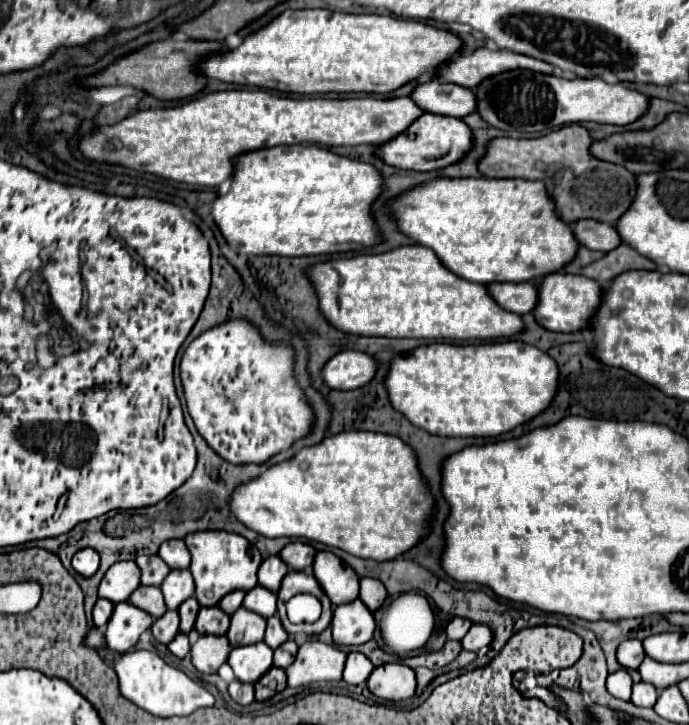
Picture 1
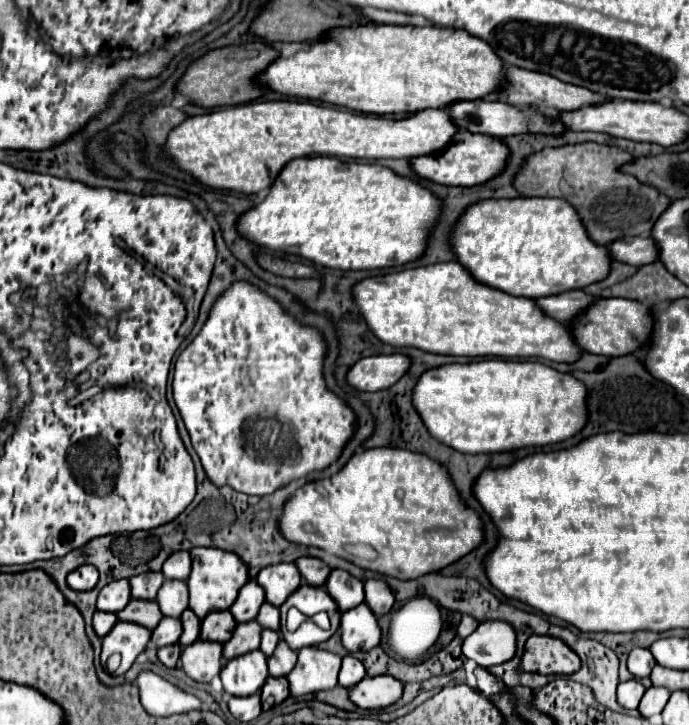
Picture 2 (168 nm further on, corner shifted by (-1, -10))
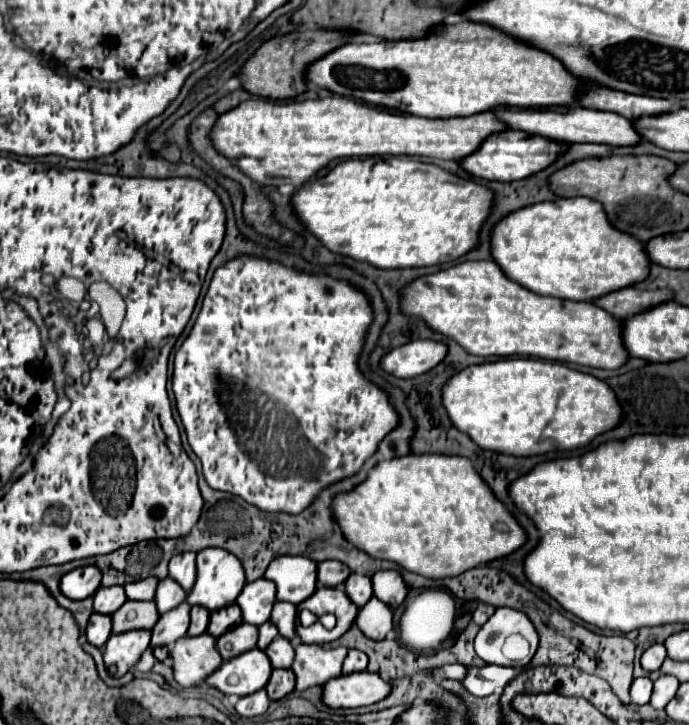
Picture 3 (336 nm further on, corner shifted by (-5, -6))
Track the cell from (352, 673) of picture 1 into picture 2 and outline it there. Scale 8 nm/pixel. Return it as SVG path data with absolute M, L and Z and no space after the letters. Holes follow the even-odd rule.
M353 656L343 658L343 666L341 666L341 672L339 672L339 686L351 690L365 676L367 676L365 666L357 658L353 658Z

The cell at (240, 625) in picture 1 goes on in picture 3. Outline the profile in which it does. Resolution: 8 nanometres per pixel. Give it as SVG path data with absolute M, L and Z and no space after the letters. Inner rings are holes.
M239 624L231 632L225 632L223 636L217 638L217 650L223 660L231 660L233 656L239 656L247 650L253 650L257 646L257 628L251 624ZM231 642L233 648L227 650L225 644Z

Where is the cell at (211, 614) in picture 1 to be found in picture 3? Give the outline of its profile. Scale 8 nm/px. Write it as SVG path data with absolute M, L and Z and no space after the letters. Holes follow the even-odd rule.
M231 604L227 608L221 608L221 610L215 610L211 612L211 620L209 620L209 628L207 632L211 636L221 636L223 632L227 632L229 628L235 628L243 622L241 618L241 608L237 604Z

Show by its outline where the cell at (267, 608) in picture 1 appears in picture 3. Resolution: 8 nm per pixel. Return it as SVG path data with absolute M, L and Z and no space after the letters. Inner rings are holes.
M277 602L271 612L271 622L277 626L279 634L293 640L297 636L297 606L287 602Z

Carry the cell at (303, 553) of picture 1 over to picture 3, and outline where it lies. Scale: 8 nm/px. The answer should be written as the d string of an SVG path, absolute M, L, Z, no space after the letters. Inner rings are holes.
M325 560L325 562L317 564L317 574L319 574L319 584L321 586L335 588L335 586L339 586L347 580L351 570L337 560Z

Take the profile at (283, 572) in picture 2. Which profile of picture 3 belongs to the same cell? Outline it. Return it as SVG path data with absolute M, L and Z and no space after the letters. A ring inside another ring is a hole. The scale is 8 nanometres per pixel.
M277 556L269 564L265 578L275 582L277 600L297 606L315 592L317 564L307 556Z

